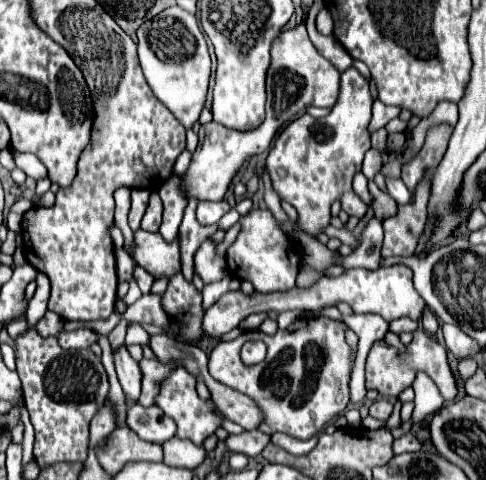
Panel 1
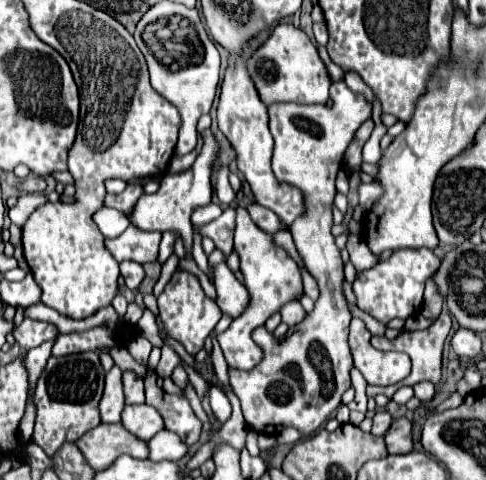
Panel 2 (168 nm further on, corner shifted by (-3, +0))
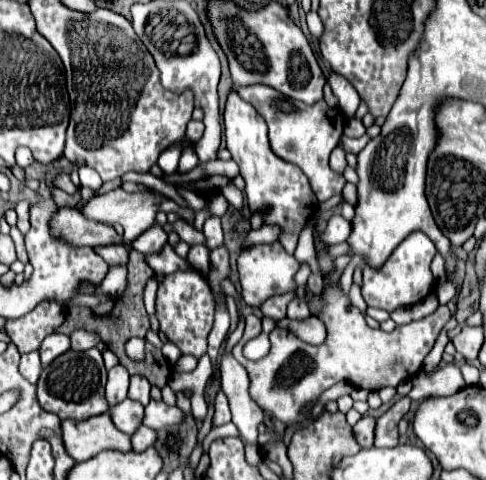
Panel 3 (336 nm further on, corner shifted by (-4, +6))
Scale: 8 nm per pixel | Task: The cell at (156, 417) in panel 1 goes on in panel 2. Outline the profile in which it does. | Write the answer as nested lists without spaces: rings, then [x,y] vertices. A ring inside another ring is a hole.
[[[148,404],[126,406],[122,412],[122,426],[144,442],[148,442],[156,432],[164,428],[162,416],[158,416],[158,410],[150,408]]]

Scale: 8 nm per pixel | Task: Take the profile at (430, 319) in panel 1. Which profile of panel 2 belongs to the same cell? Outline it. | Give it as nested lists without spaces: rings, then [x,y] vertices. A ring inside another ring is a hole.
[[[430,276],[426,282],[426,290],[424,290],[424,306],[422,306],[422,314],[426,318],[436,318],[442,312],[442,294],[438,292],[438,286],[434,282],[434,278]]]

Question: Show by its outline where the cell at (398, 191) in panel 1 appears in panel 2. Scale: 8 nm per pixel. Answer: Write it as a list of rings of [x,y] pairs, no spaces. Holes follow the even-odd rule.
[[[370,182],[370,184],[360,184],[358,186],[358,196],[360,196],[360,206],[362,208],[372,208],[372,204],[380,198],[380,194],[382,194],[382,188],[380,188],[380,184],[376,184],[376,182]]]

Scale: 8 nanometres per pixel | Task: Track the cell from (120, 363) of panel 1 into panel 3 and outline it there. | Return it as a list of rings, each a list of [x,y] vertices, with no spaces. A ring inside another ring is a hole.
[[[131,376],[131,384],[129,384],[129,398],[131,400],[137,400],[137,402],[141,402],[141,404],[149,404],[149,390],[151,390],[151,384],[149,384],[149,380],[147,378],[143,378],[143,376]]]

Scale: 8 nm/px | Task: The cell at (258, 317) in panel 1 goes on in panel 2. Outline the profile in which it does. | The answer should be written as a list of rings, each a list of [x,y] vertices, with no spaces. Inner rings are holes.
[[[294,300],[294,302],[286,304],[286,306],[280,310],[280,314],[282,314],[282,322],[286,322],[288,326],[298,324],[298,322],[306,316],[306,312],[304,312],[304,308],[300,306],[300,302],[298,302],[298,300]]]

